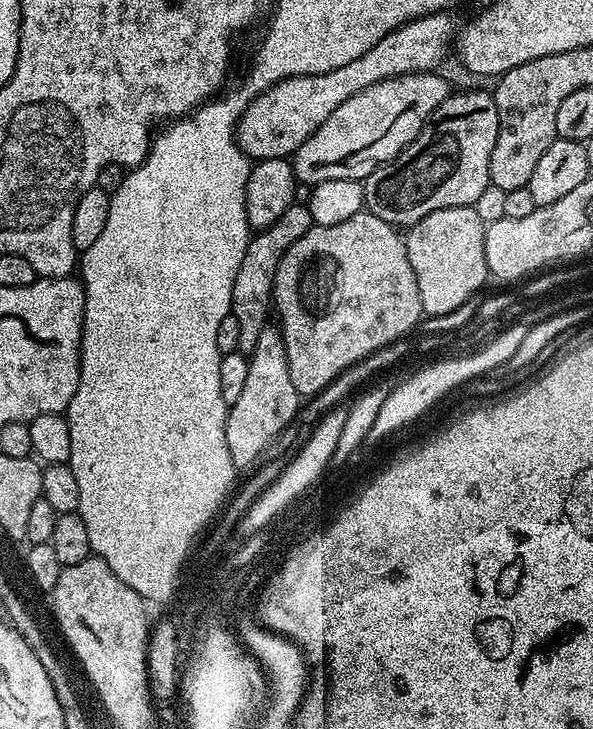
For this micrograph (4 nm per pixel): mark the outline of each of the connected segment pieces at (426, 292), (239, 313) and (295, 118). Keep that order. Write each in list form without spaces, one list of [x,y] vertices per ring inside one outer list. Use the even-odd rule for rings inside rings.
[[[454,206],[426,214],[406,232],[408,257],[418,282],[420,311],[425,317],[450,314],[462,302],[481,291],[484,279],[489,279],[484,245],[485,222],[472,206]]]
[[[294,202],[269,228],[259,229],[249,239],[246,254],[242,254],[242,266],[238,266],[238,274],[234,278],[230,313],[234,318],[238,318],[239,351],[247,354],[254,350],[258,342],[258,334],[262,334],[262,330],[269,323],[268,312],[270,316],[270,309],[273,307],[272,287],[278,270],[278,262],[282,262],[288,247],[313,227],[312,215],[307,203]]]
[[[447,11],[420,16],[417,20],[406,22],[378,40],[362,58],[354,58],[354,62],[346,62],[346,66],[338,66],[338,70],[330,70],[317,76],[291,76],[278,82],[273,88],[259,92],[246,106],[236,124],[236,141],[249,160],[288,160],[346,102],[346,98],[354,98],[358,90],[366,90],[366,86],[374,86],[374,82],[382,82],[386,78],[394,78],[411,72],[431,72],[439,69],[440,63],[447,58],[458,32],[458,24],[451,20]]]

